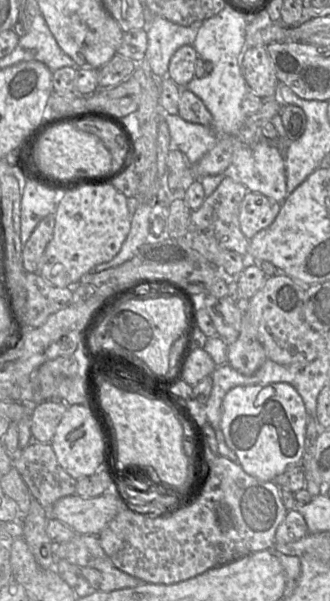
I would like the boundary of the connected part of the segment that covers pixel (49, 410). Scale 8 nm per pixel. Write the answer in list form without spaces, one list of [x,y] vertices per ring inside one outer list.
[[[48,400],[32,405],[29,418],[32,440],[50,443],[67,408],[68,405],[61,400]]]

